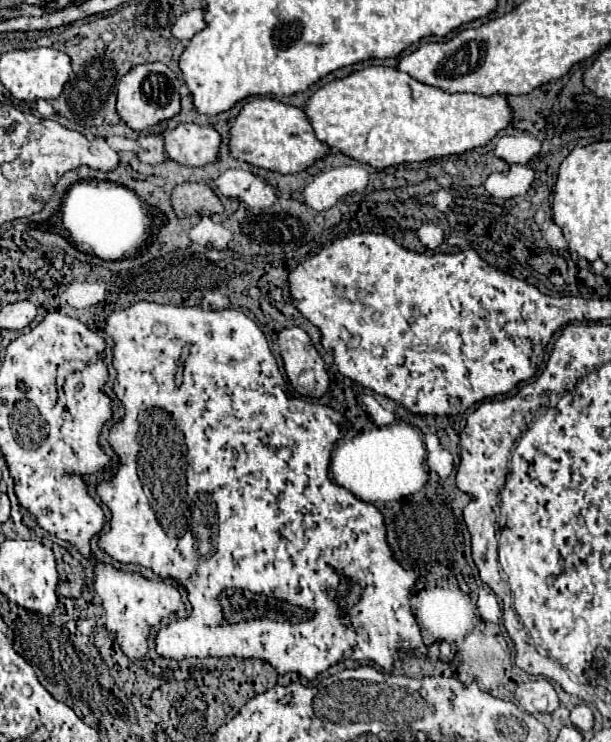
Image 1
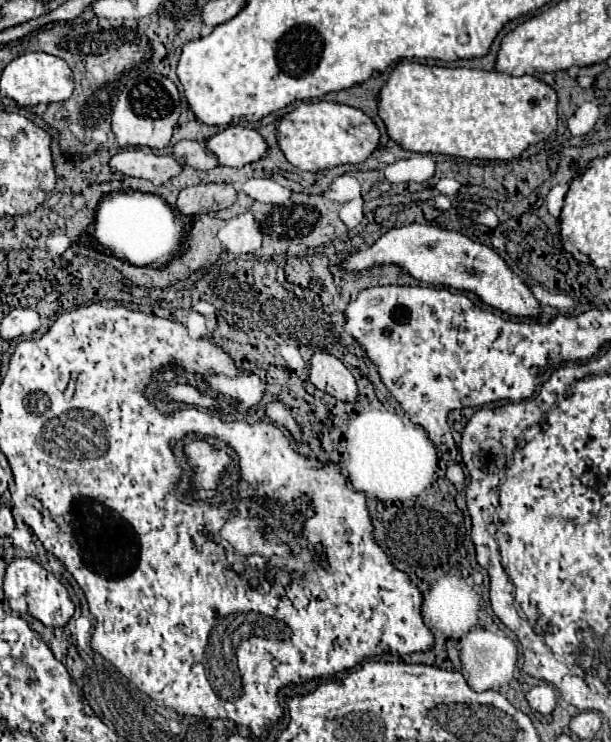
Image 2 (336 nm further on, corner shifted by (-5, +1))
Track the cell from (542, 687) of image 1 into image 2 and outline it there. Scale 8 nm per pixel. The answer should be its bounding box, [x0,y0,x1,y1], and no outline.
[526,685,556,715]

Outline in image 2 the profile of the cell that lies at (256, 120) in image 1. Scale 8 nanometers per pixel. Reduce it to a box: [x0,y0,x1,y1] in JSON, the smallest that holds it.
[276,101,380,173]

